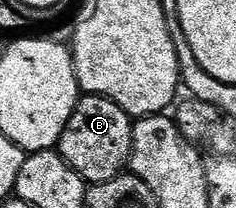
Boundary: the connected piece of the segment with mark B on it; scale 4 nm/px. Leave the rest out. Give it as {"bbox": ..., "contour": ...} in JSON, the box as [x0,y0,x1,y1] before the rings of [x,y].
{"bbox":[56,95,135,185],"contour":[[[86,95],[74,108],[72,119],[62,132],[56,152],[90,185],[99,185],[119,176],[127,168],[135,126],[132,118],[107,97]]]}

